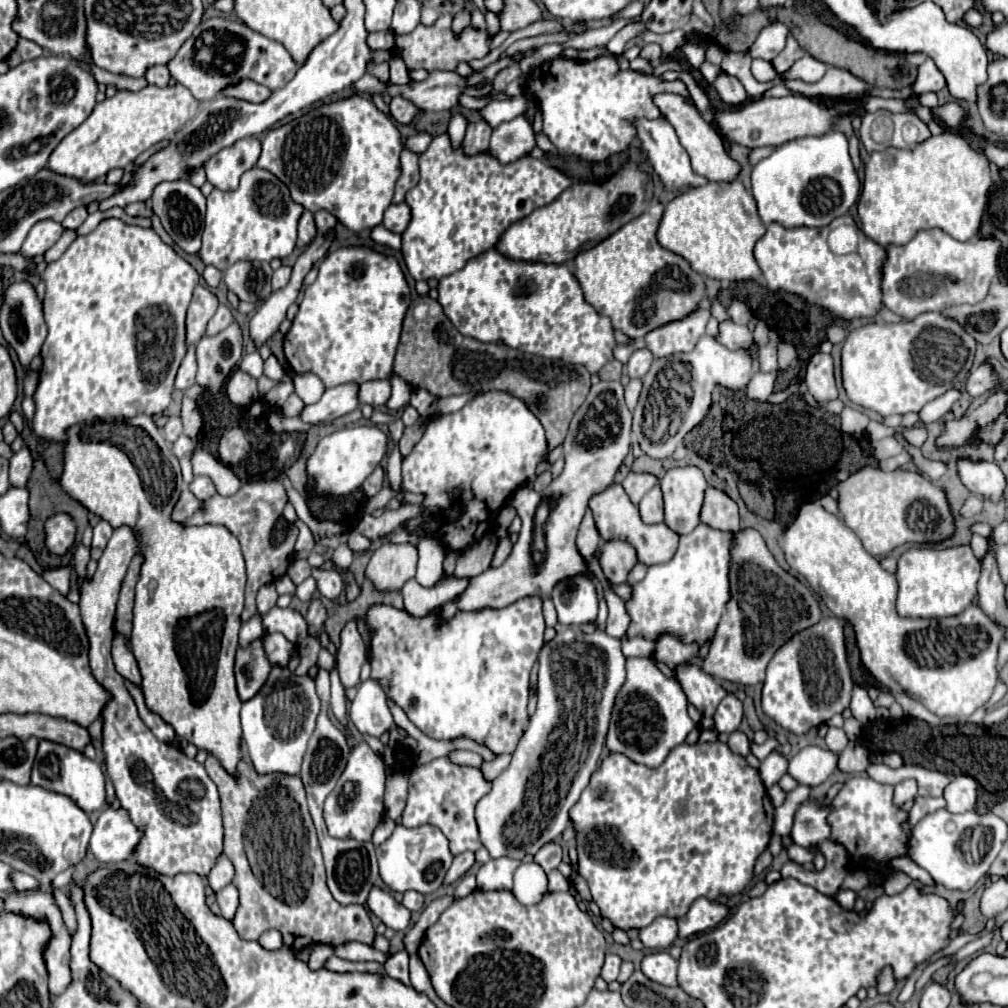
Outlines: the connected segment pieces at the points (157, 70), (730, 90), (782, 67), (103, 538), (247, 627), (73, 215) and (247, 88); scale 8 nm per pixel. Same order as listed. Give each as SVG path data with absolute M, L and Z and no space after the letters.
M151 66L145 72L145 78L149 84L157 84L157 86L167 86L169 84L169 70L165 66Z
M727 74L719 76L719 78L715 80L713 88L715 88L717 94L721 96L721 100L723 100L725 104L729 104L729 106L743 106L743 104L749 100L745 86L743 86L737 78L733 78L733 76L727 76Z
M789 36L785 50L773 60L773 66L775 66L777 72L785 72L785 70L789 70L801 56L805 56L805 50L795 42L793 36Z
M99 520L99 522L95 524L95 528L93 528L93 546L105 548L107 540L111 538L111 534L113 534L113 528L109 526L109 522Z
M256 613L247 622L242 623L239 632L239 646L246 648L253 640L263 634L263 625L260 613Z
M81 206L81 208L73 210L73 212L69 212L67 218L65 218L61 224L63 224L65 228L69 228L69 230L75 230L75 228L79 228L79 226L85 222L85 218L87 218L87 208Z
M245 78L241 82L227 84L223 94L225 96L233 96L233 98L249 98L253 102L261 102L261 100L265 100L271 94L271 90L261 86L261 84L257 84L257 82L253 82L253 80L249 80L249 78Z

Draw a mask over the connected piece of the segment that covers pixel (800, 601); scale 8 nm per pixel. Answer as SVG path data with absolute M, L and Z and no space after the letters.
M755 528L733 532L729 586L731 598L725 604L709 654L703 660L703 670L719 680L759 684L765 680L767 664L775 652L797 632L819 624L823 612L815 594L777 564Z

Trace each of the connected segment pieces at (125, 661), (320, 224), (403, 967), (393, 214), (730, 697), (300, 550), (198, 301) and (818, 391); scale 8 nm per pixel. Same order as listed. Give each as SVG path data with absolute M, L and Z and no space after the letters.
M119 632L115 634L115 640L113 640L113 662L117 666L117 672L123 678L129 678L131 682L135 682L139 686L141 674L137 670L137 662L133 658L131 648L129 648L129 640L123 634L119 634Z
M319 210L319 212L315 214L315 224L317 224L317 234L319 234L319 236L325 236L325 234L329 234L331 230L337 228L335 216L329 214L329 212L325 212L325 210Z
M405 950L393 952L387 958L387 962L383 964L383 968L391 978L397 978L397 980L409 984L409 956L407 956Z
M405 202L401 204L391 204L385 214L383 214L383 226L389 230L389 232L395 232L395 234L403 234L403 230L407 228L409 224L409 218L411 218L411 210Z
M727 694L719 702L719 706L715 710L715 716L713 716L715 728L721 734L723 732L727 732L727 734L735 732L739 728L739 724L741 724L741 718L743 718L743 704L735 694Z
M299 524L299 538L297 538L297 544L295 544L295 558L307 558L313 544L315 542L313 542L311 530L305 524Z
M205 286L195 288L191 306L187 310L187 344L197 344L201 340L201 336L205 334L205 326L209 318L215 314L217 306L219 302L209 288Z
M815 352L811 360L807 362L805 372L805 384L807 392L815 400L833 400L837 398L837 386L833 378L833 358L825 352Z

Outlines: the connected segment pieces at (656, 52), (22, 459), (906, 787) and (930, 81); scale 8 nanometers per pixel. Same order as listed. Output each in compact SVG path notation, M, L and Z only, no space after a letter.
M645 44L645 46L641 46L641 54L639 56L645 58L645 60L655 62L655 60L661 58L661 46L659 44Z
M21 448L17 454L13 454L13 458L9 462L11 462L11 470L9 470L11 486L25 488L33 474L33 456L31 456L29 448Z
M903 780L895 786L895 792L893 792L893 804L895 806L905 806L909 800L913 800L917 796L917 784L913 780Z
M927 58L919 66L919 72L917 72L917 78L915 78L911 90L917 94L925 94L925 92L939 92L943 86L945 86L943 74L937 70L935 62L931 58Z

